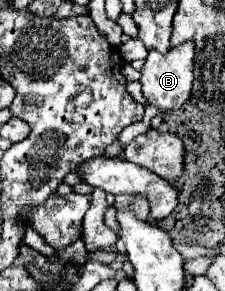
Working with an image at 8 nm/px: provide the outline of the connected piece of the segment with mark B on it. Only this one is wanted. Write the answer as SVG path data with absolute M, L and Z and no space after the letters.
M182 43L180 47L170 49L168 55L160 55L158 51L148 51L146 65L142 67L142 77L140 77L142 95L146 97L148 105L158 107L160 113L174 113L182 109L182 105L190 99L190 87L194 81L192 59L194 59L192 43Z

